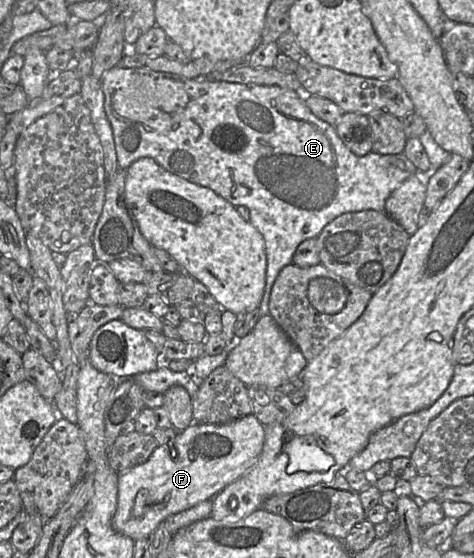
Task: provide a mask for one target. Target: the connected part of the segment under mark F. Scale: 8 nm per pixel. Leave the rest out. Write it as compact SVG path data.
M249 414L226 424L194 422L175 439L157 446L149 459L118 475L117 508L112 527L134 541L149 537L170 515L212 499L258 461L265 441L265 426Z

